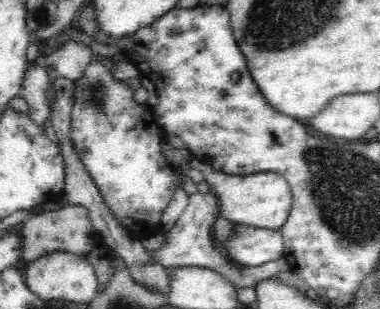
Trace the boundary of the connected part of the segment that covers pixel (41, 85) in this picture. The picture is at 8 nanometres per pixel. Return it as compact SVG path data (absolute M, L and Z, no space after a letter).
M37 61L29 63L23 79L21 97L30 107L29 118L40 129L44 129L44 124L50 117L50 110L45 104L46 92L49 87L50 80L45 67L37 65Z

